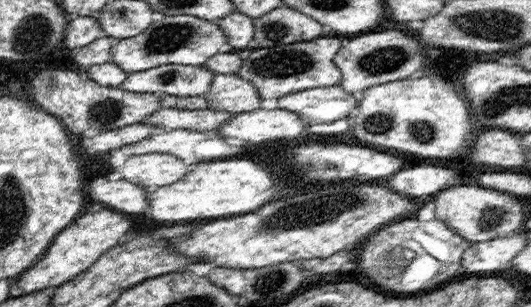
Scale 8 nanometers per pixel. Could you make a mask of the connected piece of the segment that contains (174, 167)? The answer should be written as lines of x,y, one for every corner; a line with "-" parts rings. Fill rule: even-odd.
152,152
132,155
114,170
122,174
122,179
145,186
151,191
178,182
182,176
186,176
188,165
170,154

